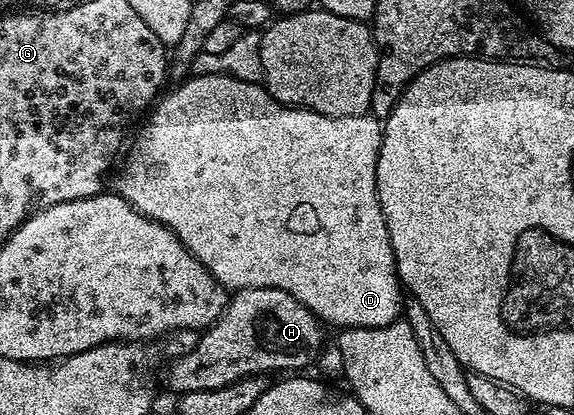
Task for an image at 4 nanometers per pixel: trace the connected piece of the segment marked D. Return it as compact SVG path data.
M218 73L194 75L188 75L179 82L184 84L177 85L172 92L164 91L150 109L151 121L140 130L139 144L131 148L131 157L119 180L118 195L129 201L131 207L136 208L141 215L150 216L177 234L180 242L209 270L209 274L213 274L215 281L228 290L285 290L319 317L324 325L336 324L339 330L385 327L398 321L405 308L404 293L401 291L399 274L395 271L395 255L389 230L385 226L385 214L381 214L377 198L377 158L383 141L383 124L370 114L333 118L308 108L292 108L289 104L277 102L277 98L270 96L262 83L245 82Z

